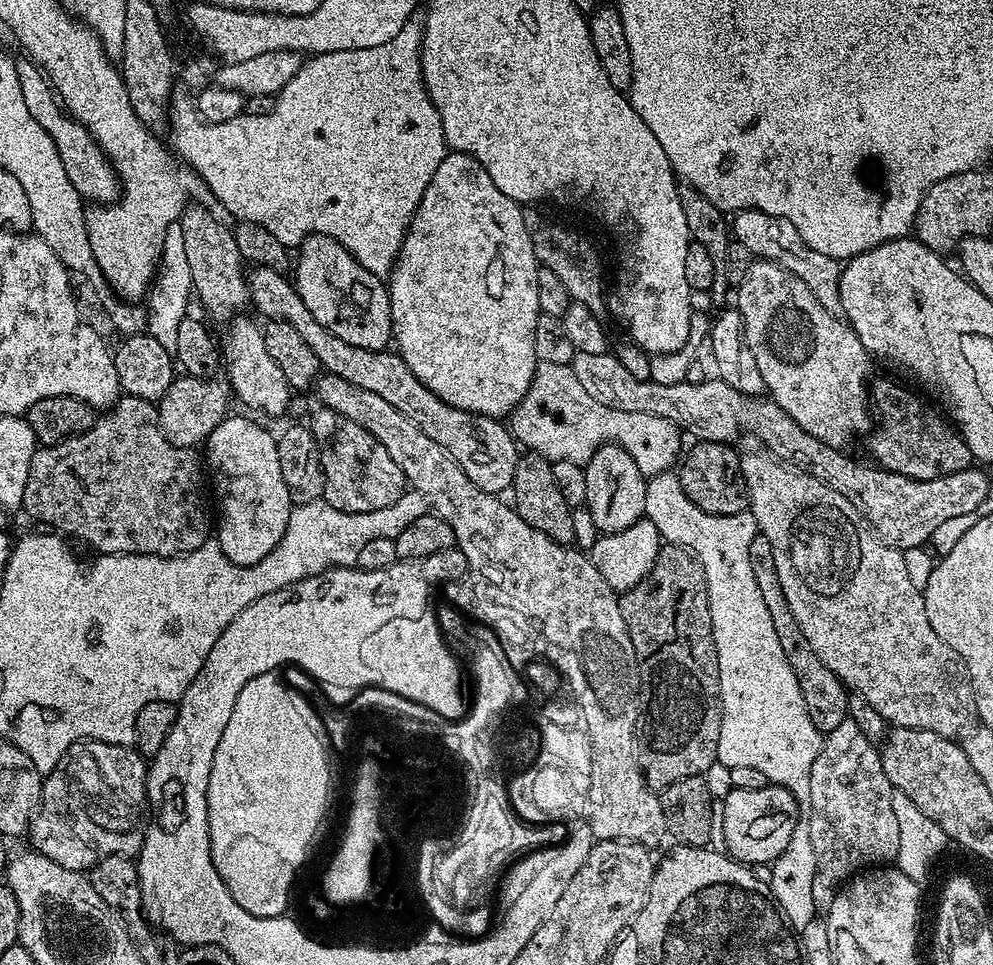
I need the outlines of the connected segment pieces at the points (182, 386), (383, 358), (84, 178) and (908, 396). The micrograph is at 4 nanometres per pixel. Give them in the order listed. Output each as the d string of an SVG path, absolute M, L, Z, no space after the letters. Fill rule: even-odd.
M177 375L170 390L166 390L164 397L159 400L156 410L166 442L179 448L190 449L195 449L196 444L203 445L208 435L229 415L228 396L230 400L230 385L227 379Z
M253 267L247 273L248 279L248 299L251 307L257 308L268 320L281 320L290 322L290 326L310 346L310 351L314 353L314 358L318 358L321 369L329 376L346 378L354 386L362 390L370 390L370 394L378 394L394 406L426 438L433 442L438 442L458 466L462 466L462 474L474 482L484 492L493 494L504 494L511 489L516 461L518 459L517 441L513 440L511 431L499 419L491 416L480 416L477 412L463 412L438 398L434 390L430 390L406 366L406 362L395 351L385 350L362 350L362 346L350 346L350 342L342 342L310 310L306 310L306 302L298 294L295 283L291 279L287 280L287 275L275 272L272 268Z
M20 54L20 56L17 55L15 57L15 62L18 70L19 89L22 92L26 110L50 134L71 185L78 190L81 199L85 201L95 202L100 206L108 206L115 203L122 194L120 191L120 178L113 170L108 157L97 146L96 140L80 123L63 110L55 91L51 84L48 83L47 77L40 66L33 63L31 57Z
M880 380L873 383L870 394L883 416L882 427L875 427L868 436L870 452L878 459L875 461L879 467L915 480L933 480L973 465L972 451L960 433L914 391L890 380Z

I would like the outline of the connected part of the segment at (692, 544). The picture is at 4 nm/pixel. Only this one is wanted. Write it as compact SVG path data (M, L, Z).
M669 470L647 481L644 516L654 522L661 541L688 549L699 559L700 567L706 574L712 633L720 671L722 730L718 734L717 761L728 768L751 766L754 770L762 770L769 785L785 788L797 802L807 802L810 798L810 770L814 770L814 758L818 758L820 753L822 734L814 722L810 722L810 714L806 714L806 702L802 702L798 678L794 678L794 670L790 670L786 650L782 650L782 642L778 642L778 633L774 630L774 618L770 618L770 610L762 599L762 590L758 590L758 582L754 582L750 542L754 542L758 529L751 511L729 516L706 514L706 510L690 502L682 490L679 475Z

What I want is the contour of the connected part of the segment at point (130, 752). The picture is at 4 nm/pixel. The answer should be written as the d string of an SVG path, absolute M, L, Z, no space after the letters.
M80 740L73 747L65 752L63 758L54 766L54 770L43 777L40 790L40 807L36 810L36 815L32 817L32 822L28 826L26 833L27 839L32 839L31 847L40 852L46 858L58 862L58 866L66 866L66 870L87 873L96 863L107 856L127 856L135 857L139 853L141 846L144 845L144 834L146 831L146 813L149 811L148 791L146 782L148 781L148 764L145 757L136 751L135 747L127 748L118 746L110 742L101 740Z

